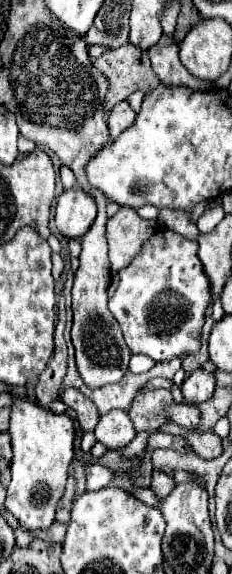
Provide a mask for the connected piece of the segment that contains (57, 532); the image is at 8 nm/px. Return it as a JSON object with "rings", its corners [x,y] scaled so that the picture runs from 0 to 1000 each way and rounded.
{"rings":[[[237,908],[203,925],[151,929],[151,932],[185,943],[211,943],[211,946],[263,946],[280,939],[280,929],[289,929],[289,915],[263,915],[263,911]]]}

